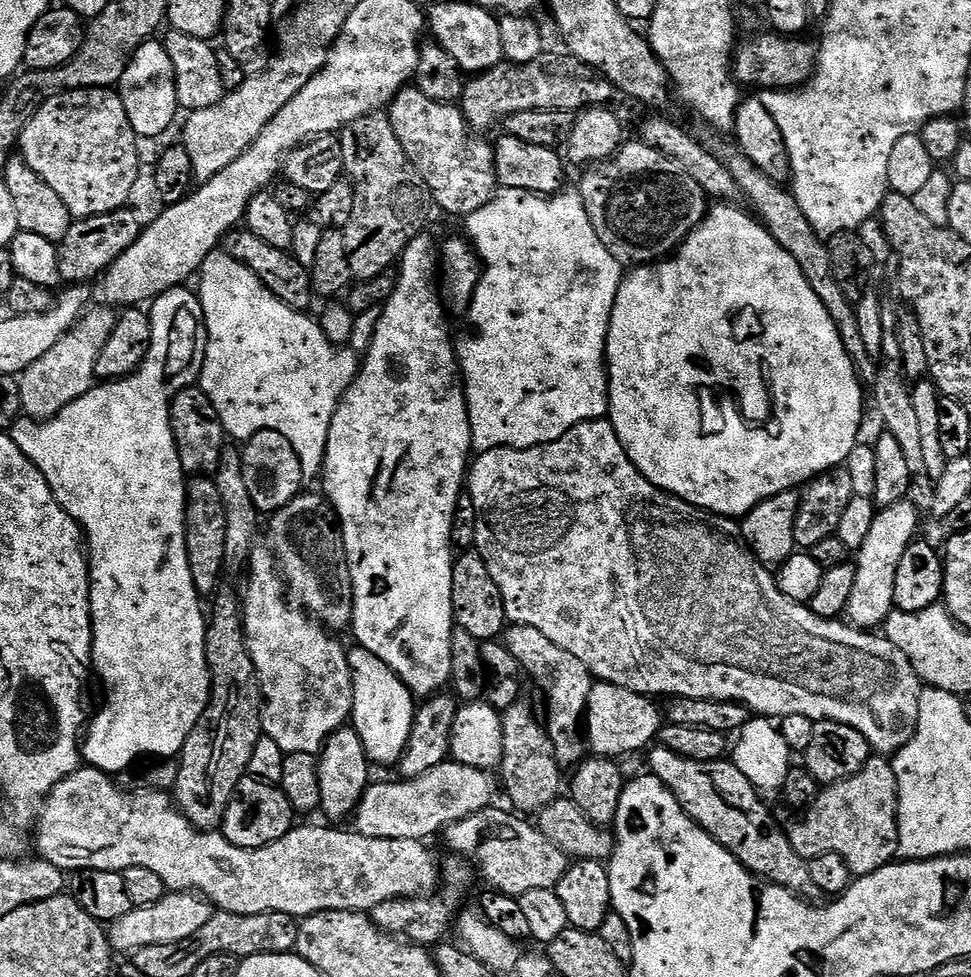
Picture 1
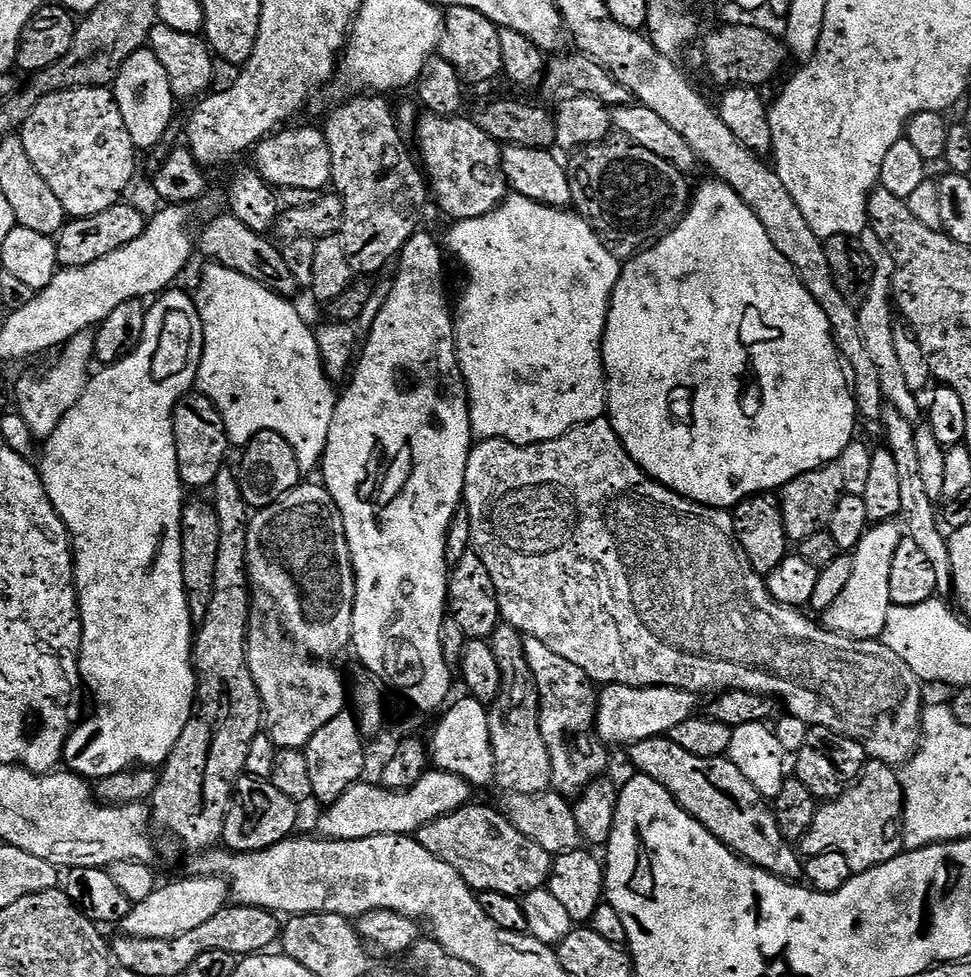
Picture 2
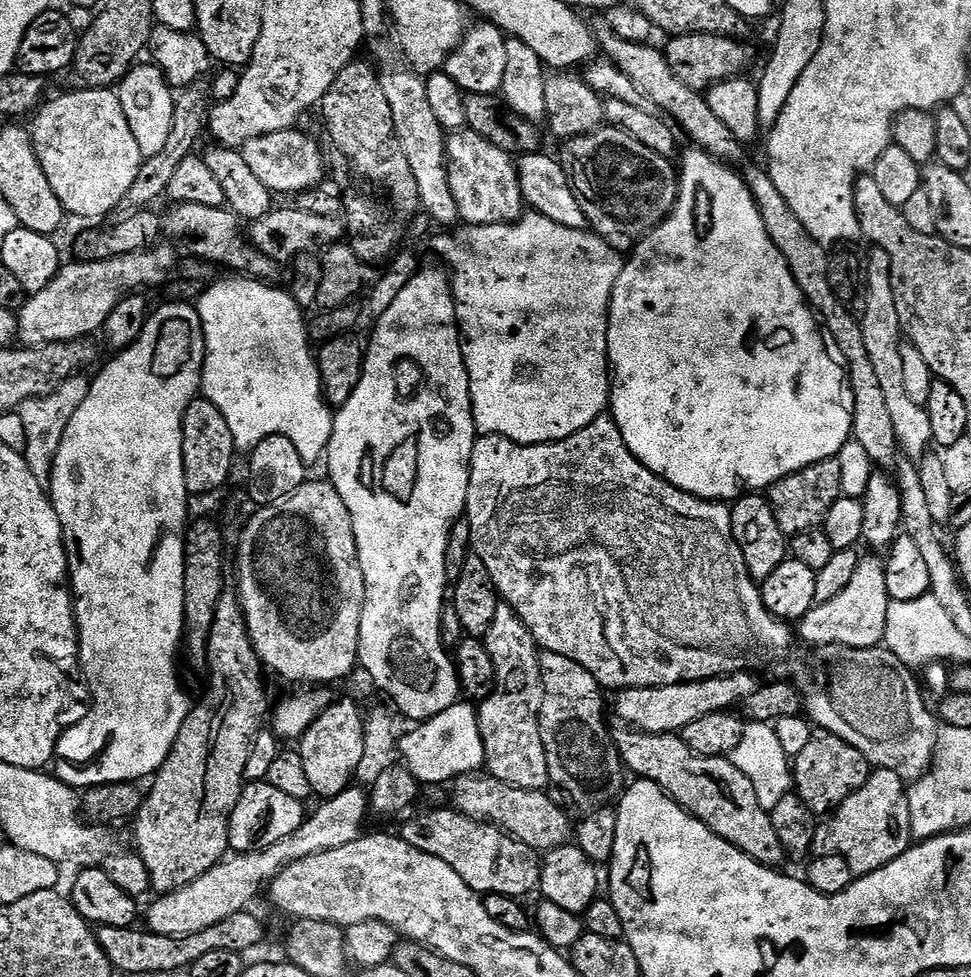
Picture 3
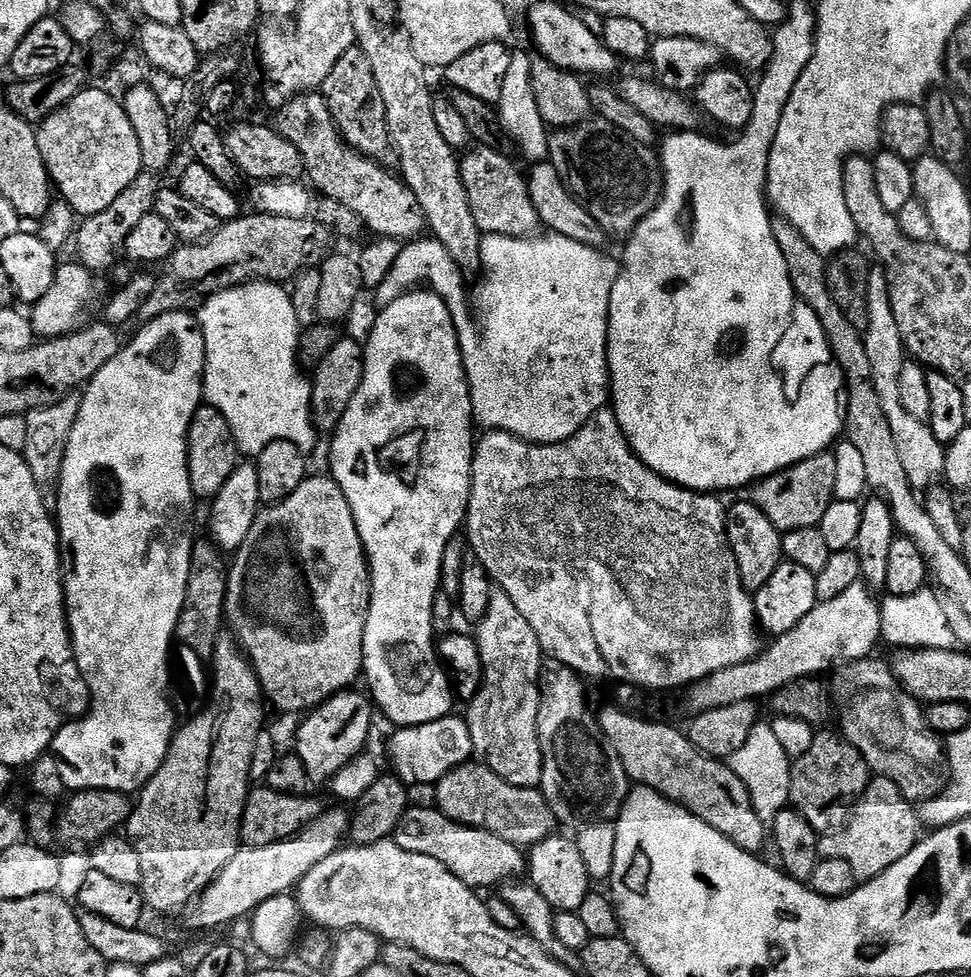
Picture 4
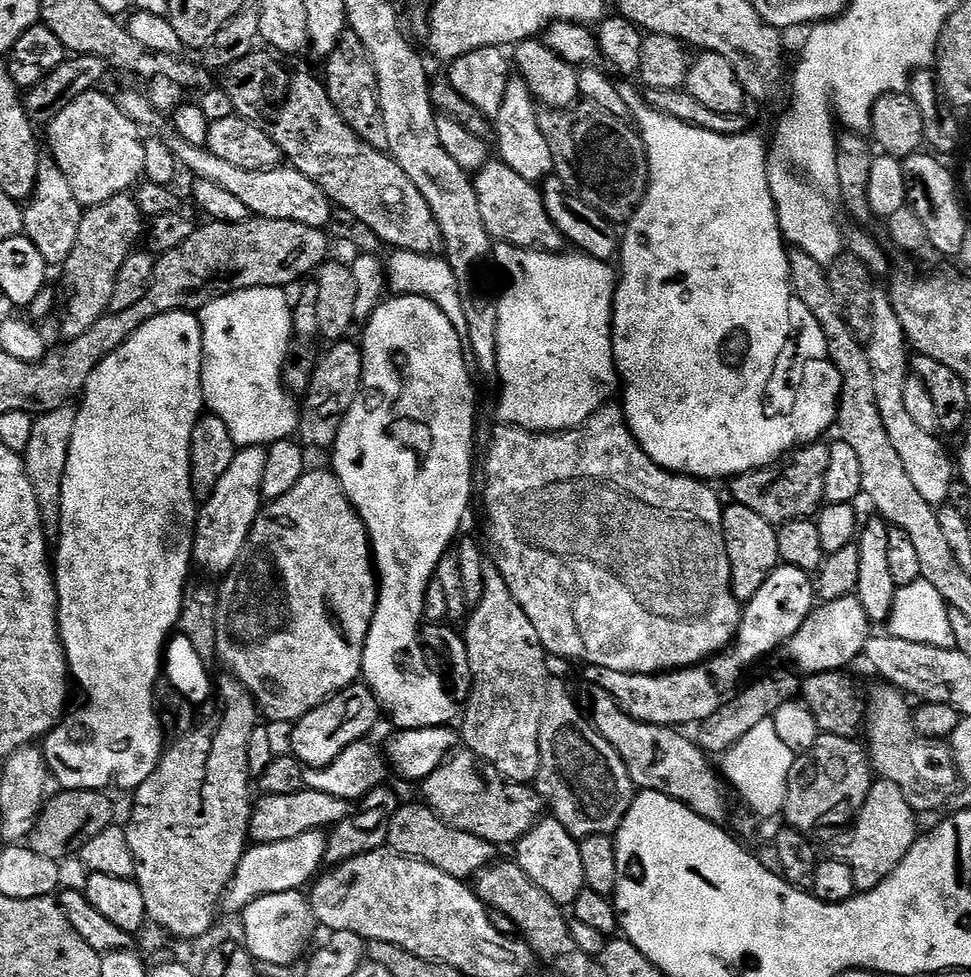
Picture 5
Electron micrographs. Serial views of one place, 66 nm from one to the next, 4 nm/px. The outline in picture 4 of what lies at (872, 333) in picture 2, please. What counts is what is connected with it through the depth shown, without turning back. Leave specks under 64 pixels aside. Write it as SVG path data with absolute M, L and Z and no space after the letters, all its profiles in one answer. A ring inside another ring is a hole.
M873 266L870 270L870 282L868 283L868 326L862 332L864 345L866 346L866 358L870 358L870 370L874 390L878 390L878 402L882 402L882 414L886 414L886 422L890 422L890 434L894 434L894 446L898 450L898 458L902 461L902 467L906 470L906 478L912 483L913 489L927 490L937 483L944 474L945 445L934 438L930 426L923 420L913 418L902 406L902 397L898 381L902 378L902 366L906 359L902 334L898 334L898 322L894 318L894 306L890 306L890 290L888 279L883 267Z

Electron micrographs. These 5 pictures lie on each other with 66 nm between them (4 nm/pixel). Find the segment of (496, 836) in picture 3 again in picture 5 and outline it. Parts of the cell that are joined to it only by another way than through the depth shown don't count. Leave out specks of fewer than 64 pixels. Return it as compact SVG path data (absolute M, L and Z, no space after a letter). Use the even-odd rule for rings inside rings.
M423 802L417 804L401 803L400 809L394 814L394 818L387 826L388 842L387 847L396 852L399 856L408 856L411 860L421 860L430 866L440 868L446 874L465 882L471 881L476 873L487 868L489 864L497 859L497 845L486 842L482 838L474 838L474 834L466 834L457 828L449 828L442 818L438 818L436 813Z

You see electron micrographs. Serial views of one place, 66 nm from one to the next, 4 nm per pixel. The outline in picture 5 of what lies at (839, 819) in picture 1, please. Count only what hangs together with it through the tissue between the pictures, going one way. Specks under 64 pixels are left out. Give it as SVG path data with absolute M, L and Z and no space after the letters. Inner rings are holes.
M881 779L873 783L860 813L847 831L835 837L836 845L831 852L835 859L846 862L856 872L854 882L857 893L868 892L878 886L885 876L889 876L899 866L902 858L906 858L906 854L918 839L916 820L917 812L910 806L910 802L906 802L906 794L902 794L897 784Z

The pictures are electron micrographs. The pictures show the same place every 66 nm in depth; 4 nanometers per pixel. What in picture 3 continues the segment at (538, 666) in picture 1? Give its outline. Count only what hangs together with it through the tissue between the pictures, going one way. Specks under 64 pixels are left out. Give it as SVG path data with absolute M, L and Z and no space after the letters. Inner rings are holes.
M541 651L540 677L544 683L544 701L540 711L540 733L542 746L546 746L546 762L550 770L546 789L552 801L564 809L572 818L592 815L600 808L609 807L621 795L625 787L626 769L620 762L616 745L612 743L610 728L604 725L604 696L600 683L578 662L562 654Z

